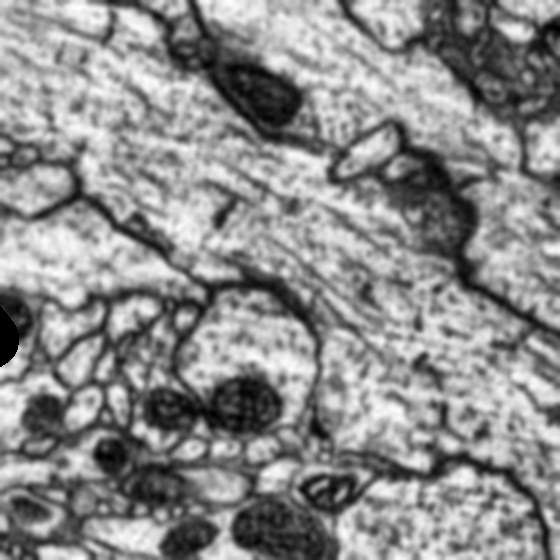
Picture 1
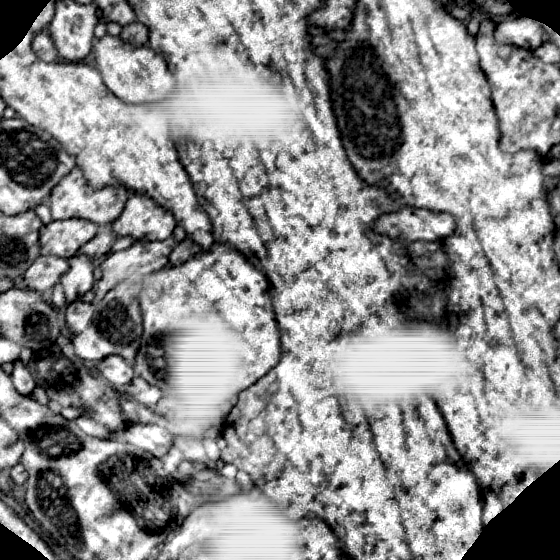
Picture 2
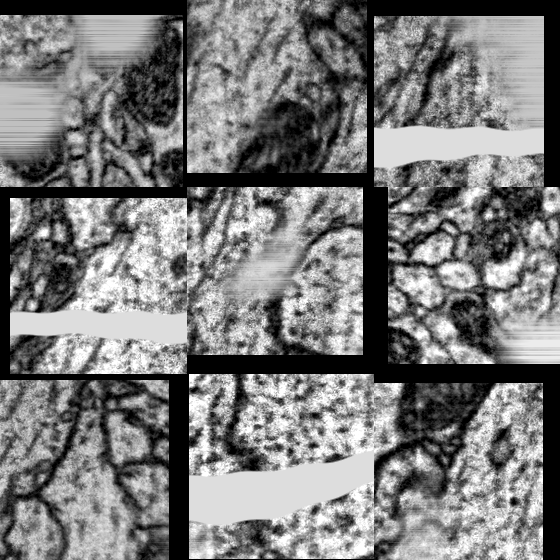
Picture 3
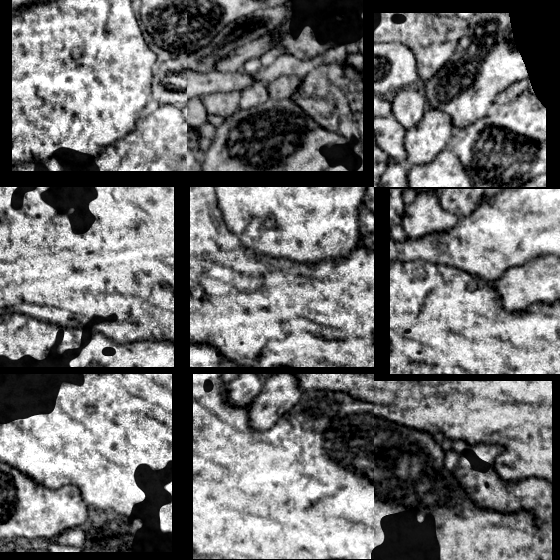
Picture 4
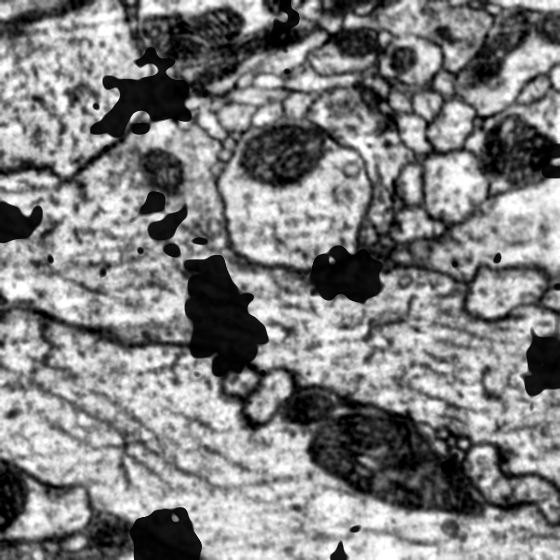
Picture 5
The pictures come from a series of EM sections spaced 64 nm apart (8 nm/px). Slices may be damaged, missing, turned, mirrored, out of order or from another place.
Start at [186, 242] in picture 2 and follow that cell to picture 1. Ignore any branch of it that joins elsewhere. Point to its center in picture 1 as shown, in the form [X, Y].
[183, 319]

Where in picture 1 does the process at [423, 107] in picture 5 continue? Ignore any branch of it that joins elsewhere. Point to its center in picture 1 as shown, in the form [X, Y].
[82, 412]

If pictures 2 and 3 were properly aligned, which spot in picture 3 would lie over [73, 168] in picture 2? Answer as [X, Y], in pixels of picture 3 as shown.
[145, 529]

